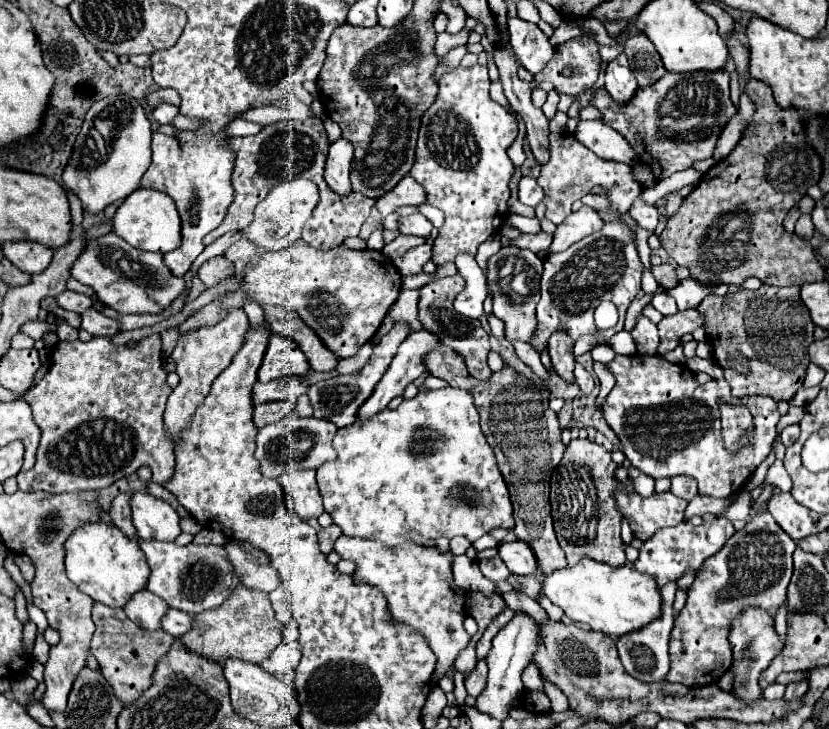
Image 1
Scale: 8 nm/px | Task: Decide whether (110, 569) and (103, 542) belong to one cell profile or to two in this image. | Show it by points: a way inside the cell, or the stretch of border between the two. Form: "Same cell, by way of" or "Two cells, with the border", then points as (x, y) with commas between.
Same cell, by way of (104, 557)

